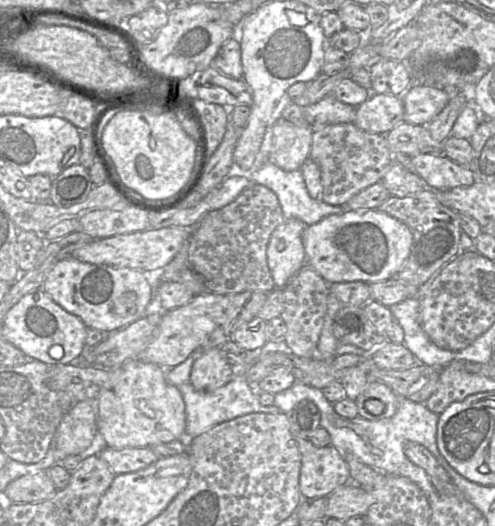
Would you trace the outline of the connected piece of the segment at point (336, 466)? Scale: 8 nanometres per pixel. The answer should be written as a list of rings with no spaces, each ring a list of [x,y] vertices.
[[[296,438],[301,454],[299,488],[304,498],[328,497],[333,491],[354,482],[342,452],[332,445],[316,447],[309,439]]]

